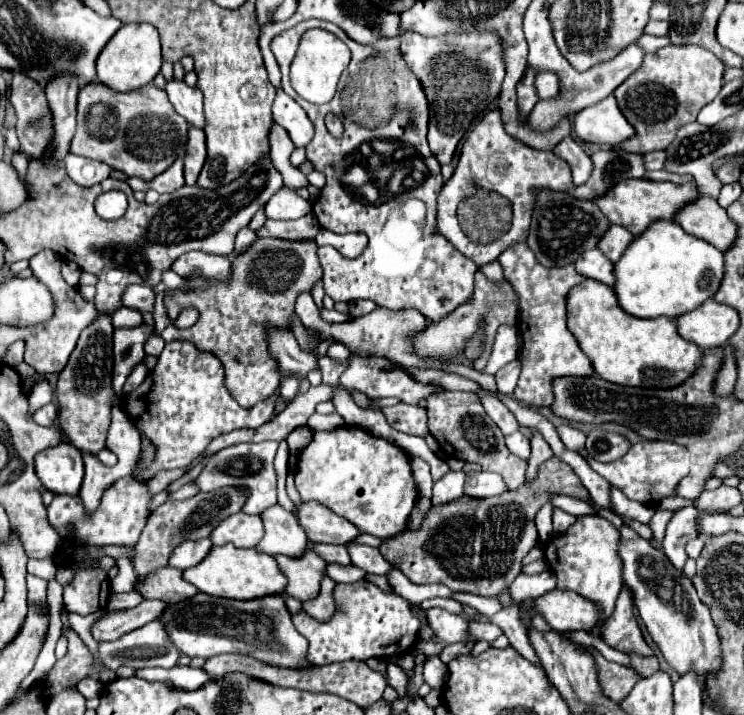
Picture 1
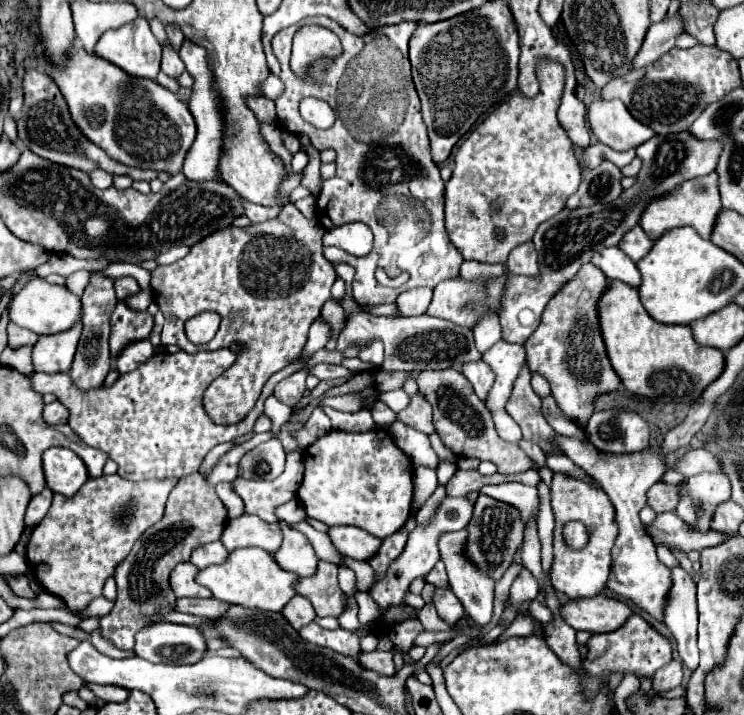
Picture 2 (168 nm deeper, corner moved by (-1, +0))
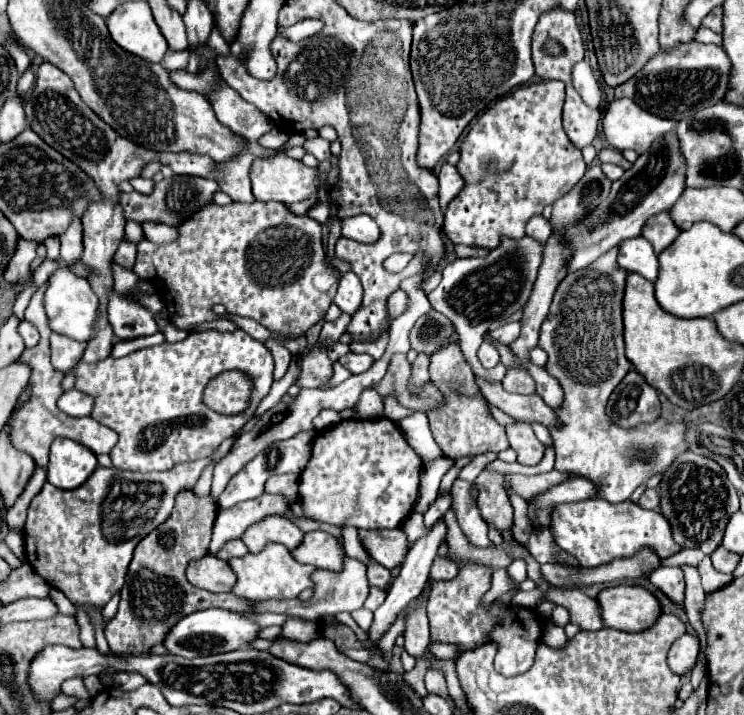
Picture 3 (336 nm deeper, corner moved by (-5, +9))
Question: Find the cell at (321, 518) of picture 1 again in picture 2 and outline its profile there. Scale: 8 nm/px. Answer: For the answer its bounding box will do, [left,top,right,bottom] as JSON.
[330,527,382,561]

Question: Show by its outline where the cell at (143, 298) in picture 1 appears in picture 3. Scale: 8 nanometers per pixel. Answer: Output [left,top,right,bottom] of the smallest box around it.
[114,240,136,270]

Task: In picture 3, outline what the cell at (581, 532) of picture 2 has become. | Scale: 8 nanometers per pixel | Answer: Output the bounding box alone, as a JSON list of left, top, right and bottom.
[552,498,682,568]

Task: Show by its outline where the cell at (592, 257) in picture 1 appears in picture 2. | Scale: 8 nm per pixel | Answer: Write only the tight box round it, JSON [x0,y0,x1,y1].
[592,247,640,287]

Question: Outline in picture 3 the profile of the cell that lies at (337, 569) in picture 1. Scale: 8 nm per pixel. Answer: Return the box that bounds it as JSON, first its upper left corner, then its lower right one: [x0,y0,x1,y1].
[352,610,372,632]

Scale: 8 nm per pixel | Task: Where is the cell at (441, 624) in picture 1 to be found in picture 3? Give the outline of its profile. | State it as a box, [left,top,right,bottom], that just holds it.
[430,558,458,580]

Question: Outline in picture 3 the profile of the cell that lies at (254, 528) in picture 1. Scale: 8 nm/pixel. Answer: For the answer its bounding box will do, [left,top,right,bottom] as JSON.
[242,516,304,552]

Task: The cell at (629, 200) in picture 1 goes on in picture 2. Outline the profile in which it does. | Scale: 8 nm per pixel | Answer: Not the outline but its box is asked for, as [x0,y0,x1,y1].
[640,173,722,241]

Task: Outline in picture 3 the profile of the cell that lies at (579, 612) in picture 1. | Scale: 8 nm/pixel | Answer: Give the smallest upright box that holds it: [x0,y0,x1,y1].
[596,586,660,632]

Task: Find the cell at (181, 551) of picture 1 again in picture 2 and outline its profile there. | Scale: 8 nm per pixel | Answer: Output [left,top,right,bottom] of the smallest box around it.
[190,541,228,569]

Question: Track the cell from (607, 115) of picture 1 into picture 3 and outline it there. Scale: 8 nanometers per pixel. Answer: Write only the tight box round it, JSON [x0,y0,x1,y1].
[602,98,674,154]

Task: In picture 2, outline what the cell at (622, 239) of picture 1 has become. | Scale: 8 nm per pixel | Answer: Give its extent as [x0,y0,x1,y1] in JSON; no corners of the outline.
[618,227,654,261]

